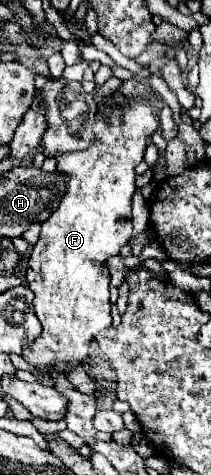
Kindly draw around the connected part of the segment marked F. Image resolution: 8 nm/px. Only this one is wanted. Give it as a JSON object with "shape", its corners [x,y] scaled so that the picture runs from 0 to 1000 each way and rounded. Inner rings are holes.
{"shape":[[[645,156],[635,168],[588,168],[559,185],[588,194],[588,202],[626,206],[626,227],[607,227],[588,240],[559,240],[550,232],[521,232],[521,257],[483,257],[455,248],[445,282],[455,299],[417,316],[332,320],[303,328],[265,328],[275,358],[332,371],[332,383],[313,392],[313,408],[284,421],[284,434],[265,446],[237,451],[237,459],[199,472],[190,501],[171,518],[142,531],[133,543],[133,568],[123,568],[123,594],[142,611],[161,615],[161,657],[199,682],[199,703],[171,716],[114,720],[114,758],[171,775],[190,787],[190,804],[246,808],[246,779],[275,779],[294,792],[313,792],[313,775],[370,775],[427,741],[427,724],[445,707],[474,695],[502,695],[531,682],[521,669],[521,636],[512,636],[512,581],[483,577],[483,556],[521,539],[559,539],[569,522],[607,509],[626,497],[626,408],[635,408],[635,349],[682,337],[692,299],[739,274],[749,257],[720,244],[720,227],[739,223],[730,206],[664,202],[635,189],[635,173],[701,177],[701,168],[673,156]]]}

